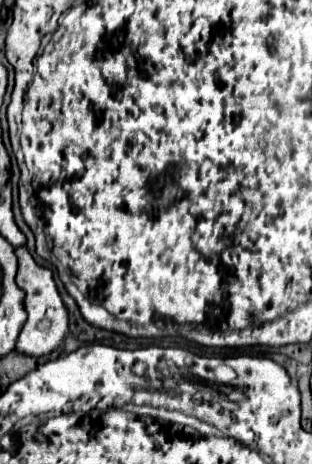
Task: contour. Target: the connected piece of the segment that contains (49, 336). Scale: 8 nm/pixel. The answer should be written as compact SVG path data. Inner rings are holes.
M20 246L16 248L16 256L18 256L18 276L16 276L16 282L18 286L26 292L26 312L28 312L28 320L18 336L18 342L16 342L16 350L20 354L28 354L28 356L48 356L50 352L54 352L66 338L66 334L70 332L70 326L68 326L68 308L66 304L62 302L62 296L56 288L56 282L54 282L54 272L46 266L40 266L30 250L26 246Z

